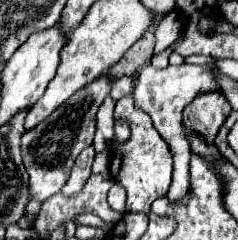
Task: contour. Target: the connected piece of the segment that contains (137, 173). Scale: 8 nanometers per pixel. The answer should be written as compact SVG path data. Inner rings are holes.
M127 95L115 105L115 119L125 119L129 123L131 135L125 143L111 147L111 165L109 171L115 179L115 183L123 185L127 191L127 205L125 211L143 211L149 213L149 207L155 199L167 195L171 185L171 173L173 173L173 153L167 147L165 139L159 135L159 131L153 127L149 115L143 111L137 111L133 105L133 97ZM127 111L133 111L127 115Z

